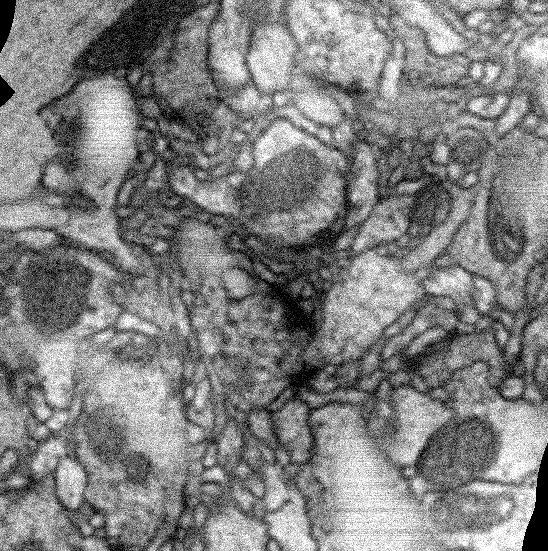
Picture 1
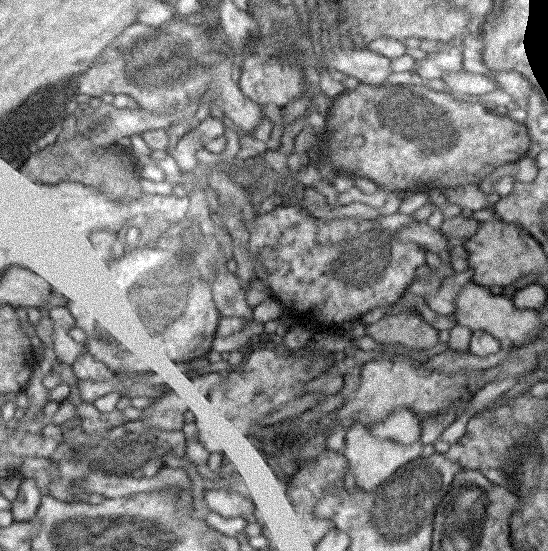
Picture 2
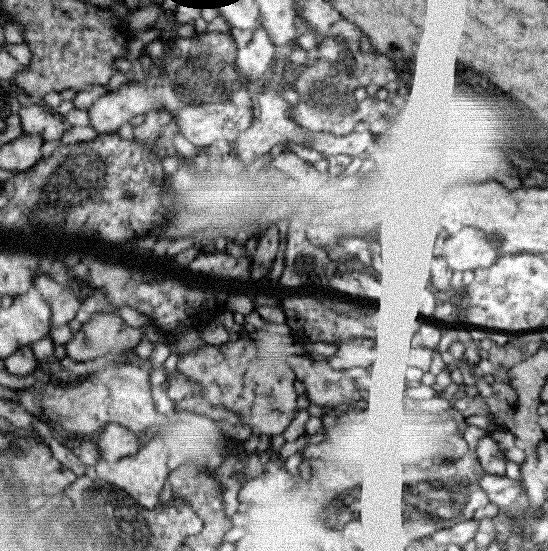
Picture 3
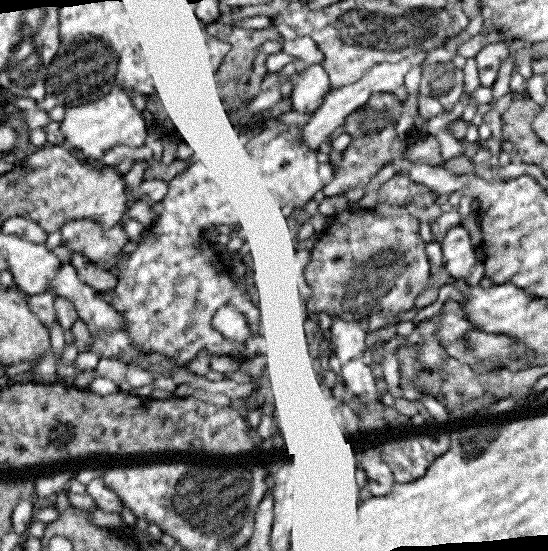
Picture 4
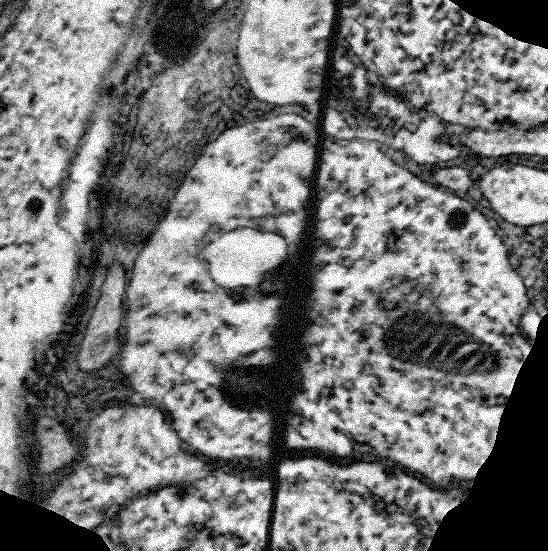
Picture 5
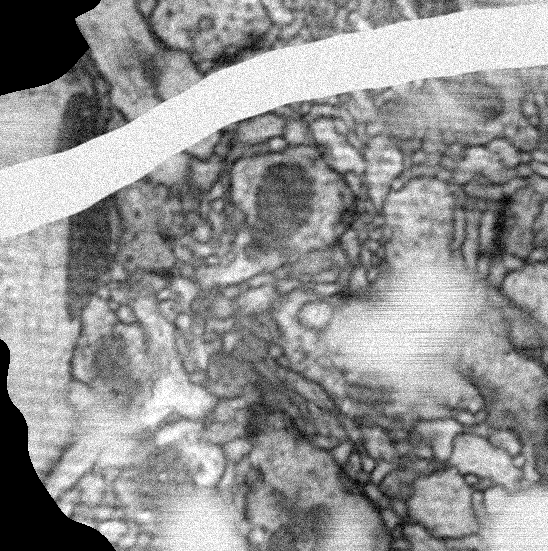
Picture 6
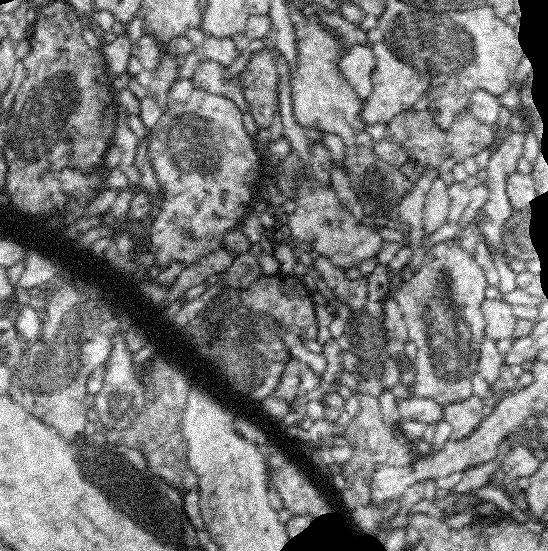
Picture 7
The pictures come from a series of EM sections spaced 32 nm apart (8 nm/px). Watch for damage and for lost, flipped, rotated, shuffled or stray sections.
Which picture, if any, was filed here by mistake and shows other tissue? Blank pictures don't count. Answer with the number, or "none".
5

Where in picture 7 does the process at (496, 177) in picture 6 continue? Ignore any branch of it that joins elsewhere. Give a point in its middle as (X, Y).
(436, 207)

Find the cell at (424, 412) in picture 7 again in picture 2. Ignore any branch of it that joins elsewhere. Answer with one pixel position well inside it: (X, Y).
(25, 504)

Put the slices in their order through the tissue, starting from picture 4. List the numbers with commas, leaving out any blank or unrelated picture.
4, 1, 6, 3, 2, 7

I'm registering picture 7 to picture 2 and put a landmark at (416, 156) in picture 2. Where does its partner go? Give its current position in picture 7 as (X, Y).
(81, 110)

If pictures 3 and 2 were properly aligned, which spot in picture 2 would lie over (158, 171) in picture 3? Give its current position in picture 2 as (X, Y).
(328, 124)

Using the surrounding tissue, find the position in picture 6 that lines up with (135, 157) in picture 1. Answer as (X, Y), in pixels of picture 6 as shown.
(172, 327)

